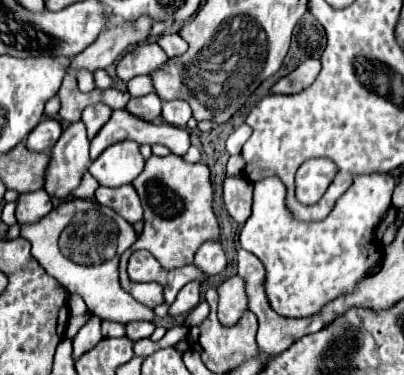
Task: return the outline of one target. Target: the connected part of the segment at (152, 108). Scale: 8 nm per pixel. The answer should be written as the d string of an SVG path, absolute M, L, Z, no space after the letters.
M149 93L143 97L131 97L125 111L129 111L133 117L139 117L143 121L155 121L161 115L161 107L163 101L155 93Z

